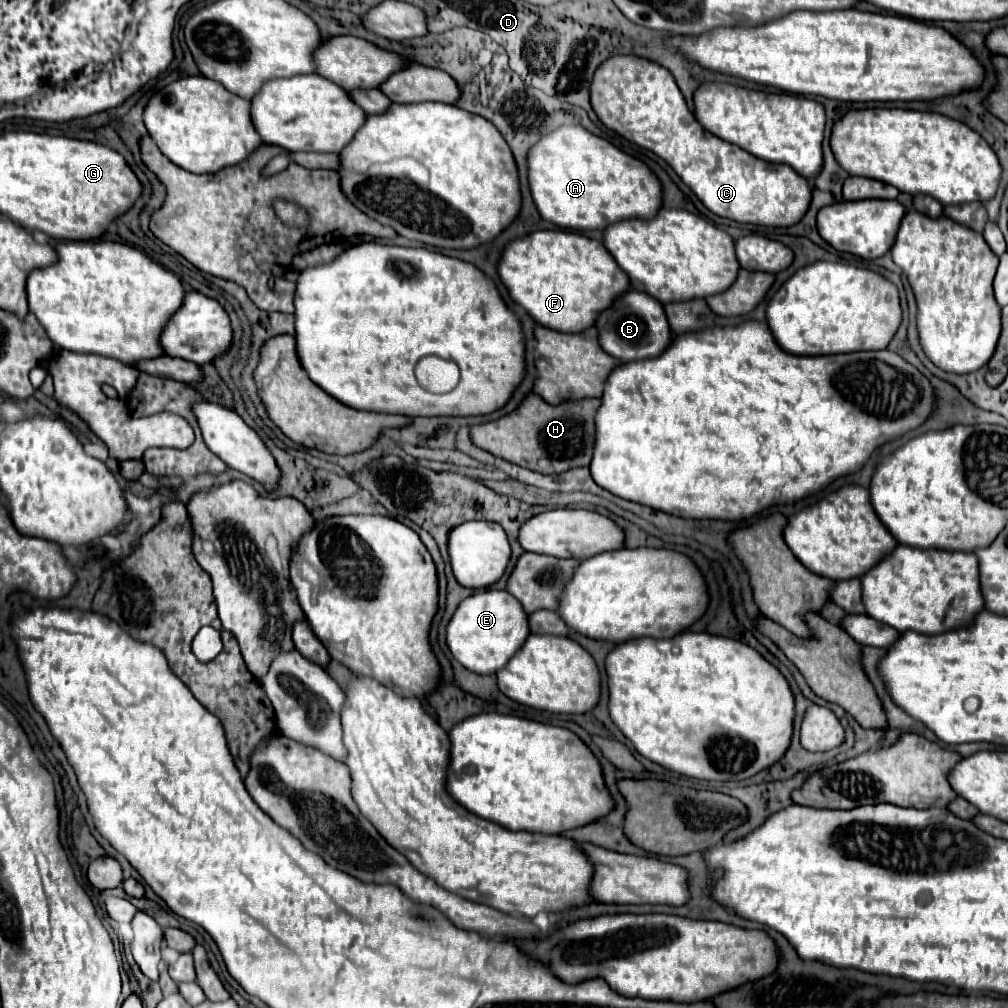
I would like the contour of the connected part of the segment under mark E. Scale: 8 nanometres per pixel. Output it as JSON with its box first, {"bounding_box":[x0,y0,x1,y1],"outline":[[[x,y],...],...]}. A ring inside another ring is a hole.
{"bounding_box":[447,589,529,675],"outline":[[[485,589],[459,603],[455,615],[451,617],[451,621],[447,625],[447,645],[453,653],[453,657],[469,671],[479,673],[479,675],[493,675],[493,673],[501,671],[501,667],[505,667],[505,663],[519,651],[519,647],[529,637],[529,623],[525,623],[525,619],[527,619],[527,613],[521,609],[521,603],[513,595],[509,595],[507,591]]]}

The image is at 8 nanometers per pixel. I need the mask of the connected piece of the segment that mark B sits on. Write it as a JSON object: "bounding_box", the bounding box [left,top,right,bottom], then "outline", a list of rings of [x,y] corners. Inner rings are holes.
{"bounding_box":[597,291,673,363],"outline":[[[629,291],[627,295],[621,295],[613,303],[613,307],[605,309],[597,319],[597,329],[601,347],[621,363],[657,357],[669,347],[673,339],[673,333],[669,331],[669,323],[665,319],[663,305],[647,293],[639,291]]]}

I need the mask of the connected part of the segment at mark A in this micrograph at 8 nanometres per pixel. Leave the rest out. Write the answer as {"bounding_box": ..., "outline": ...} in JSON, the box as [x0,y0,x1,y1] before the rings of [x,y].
{"bounding_box":[527,125,663,231],"outline":[[[563,125],[551,135],[545,135],[535,147],[531,147],[527,165],[531,193],[541,217],[563,229],[603,231],[609,225],[625,219],[653,219],[663,207],[663,187],[657,175],[643,161],[623,153],[609,141],[585,131],[581,125]]]}

